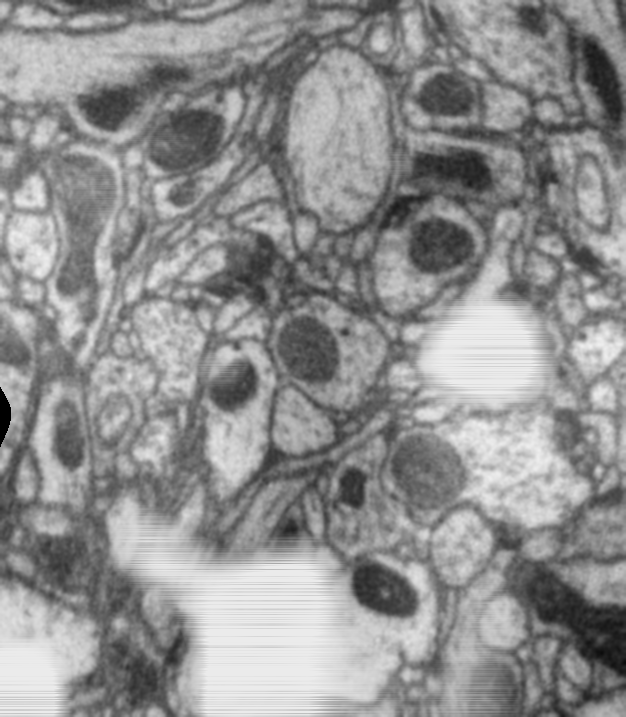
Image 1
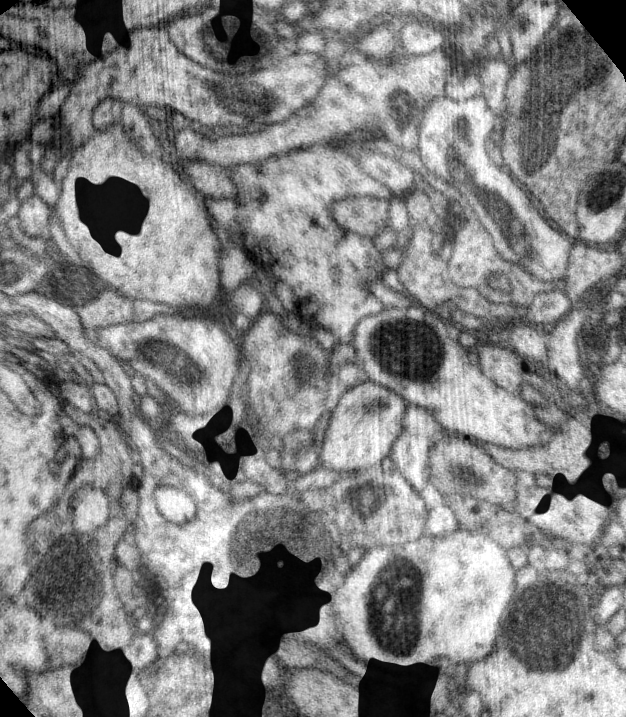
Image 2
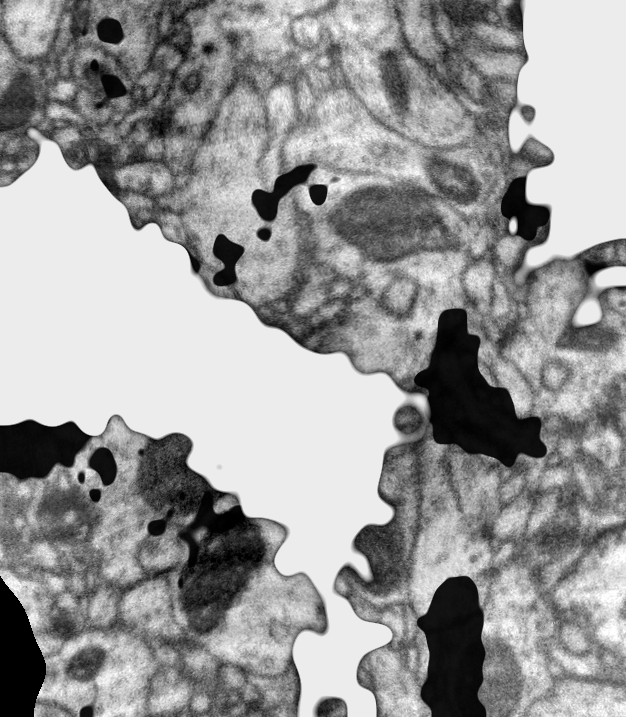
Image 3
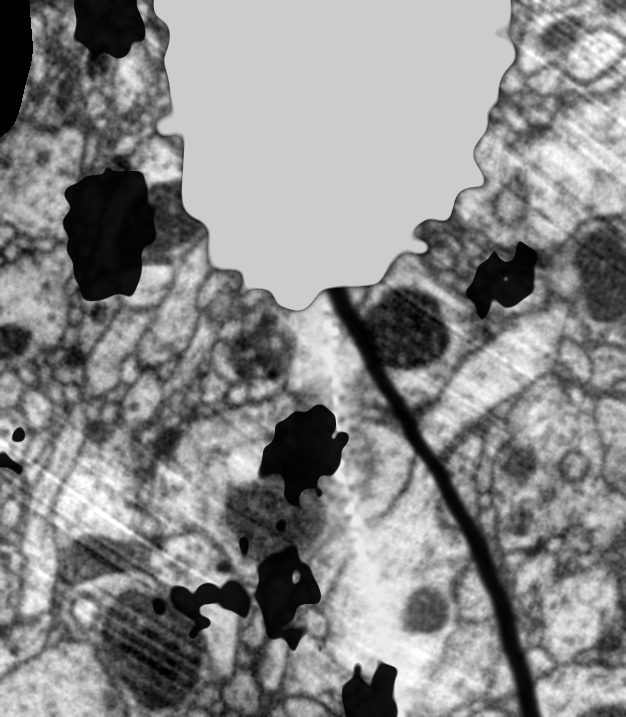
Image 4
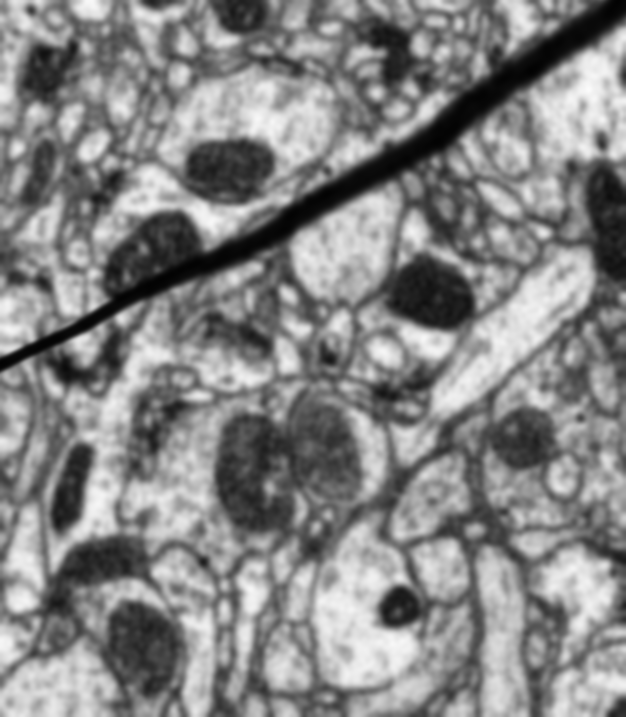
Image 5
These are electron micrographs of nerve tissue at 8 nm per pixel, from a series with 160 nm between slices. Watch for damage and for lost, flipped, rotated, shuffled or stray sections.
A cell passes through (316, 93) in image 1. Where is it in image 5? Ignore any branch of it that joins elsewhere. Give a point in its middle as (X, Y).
(342, 244)

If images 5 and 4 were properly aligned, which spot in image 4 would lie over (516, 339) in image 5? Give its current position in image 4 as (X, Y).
(502, 370)

